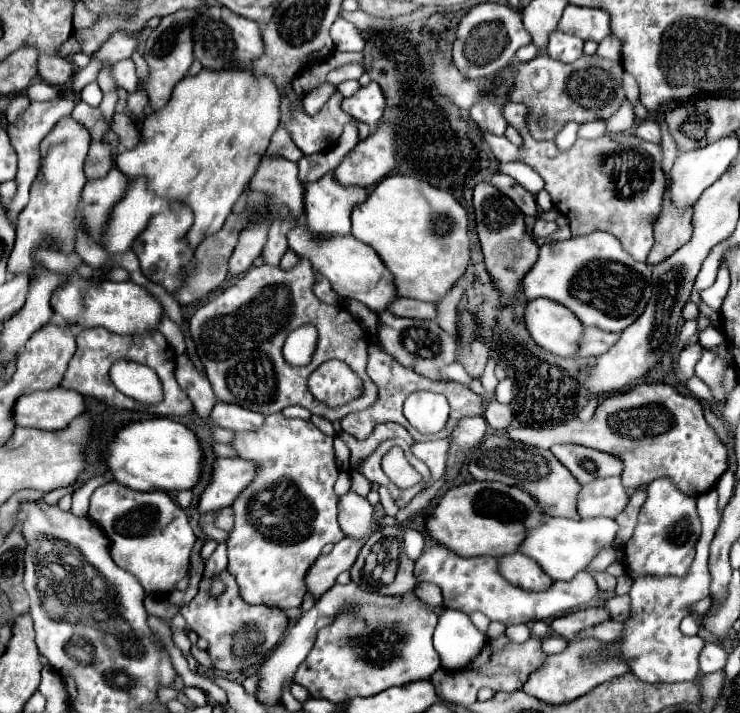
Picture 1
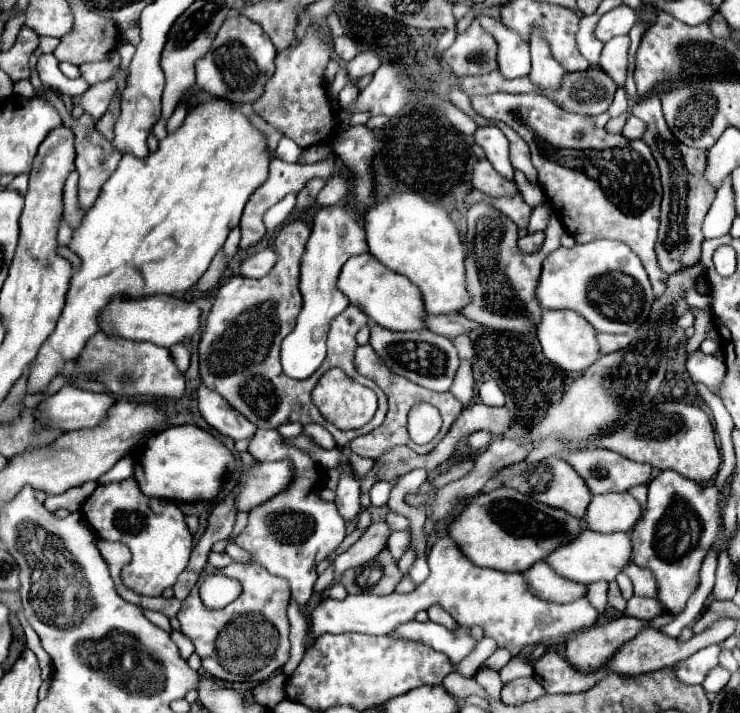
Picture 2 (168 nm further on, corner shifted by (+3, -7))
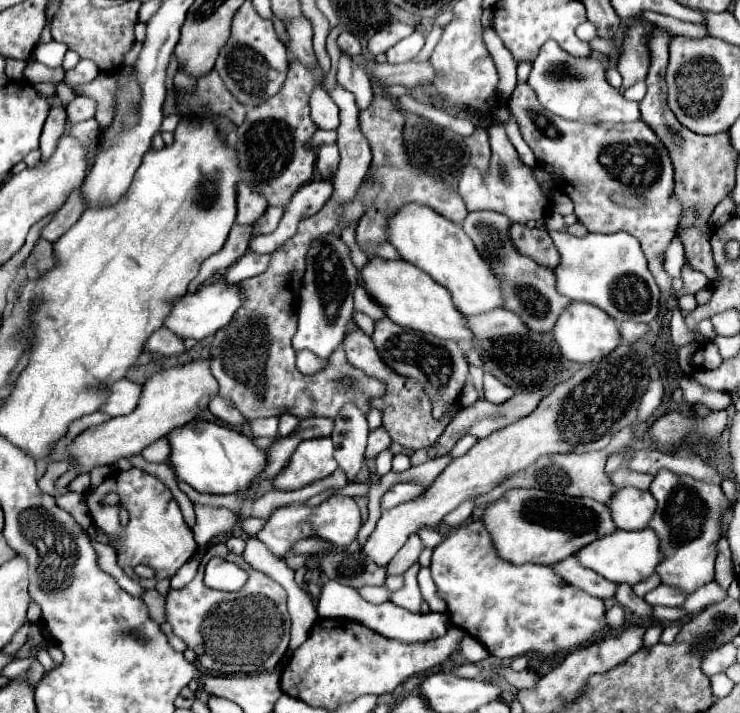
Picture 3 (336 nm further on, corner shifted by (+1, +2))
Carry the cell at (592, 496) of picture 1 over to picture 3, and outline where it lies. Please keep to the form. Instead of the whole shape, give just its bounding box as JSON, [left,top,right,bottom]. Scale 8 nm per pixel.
[612,488,656,530]

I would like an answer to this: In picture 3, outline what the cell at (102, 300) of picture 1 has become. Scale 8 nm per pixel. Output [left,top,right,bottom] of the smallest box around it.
[164,280,242,340]

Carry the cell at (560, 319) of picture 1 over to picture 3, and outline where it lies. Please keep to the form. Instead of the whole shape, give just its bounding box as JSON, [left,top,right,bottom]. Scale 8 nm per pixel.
[554,302,620,362]

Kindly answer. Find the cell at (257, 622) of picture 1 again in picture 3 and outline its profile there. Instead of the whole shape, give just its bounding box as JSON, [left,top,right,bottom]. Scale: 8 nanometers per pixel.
[164,542,290,674]

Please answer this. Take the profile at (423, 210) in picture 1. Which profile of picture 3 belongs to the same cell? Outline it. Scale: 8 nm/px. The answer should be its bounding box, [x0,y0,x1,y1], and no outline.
[388,204,502,316]

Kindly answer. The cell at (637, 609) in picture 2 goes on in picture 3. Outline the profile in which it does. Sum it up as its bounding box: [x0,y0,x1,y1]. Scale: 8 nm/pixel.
[646,584,688,606]

